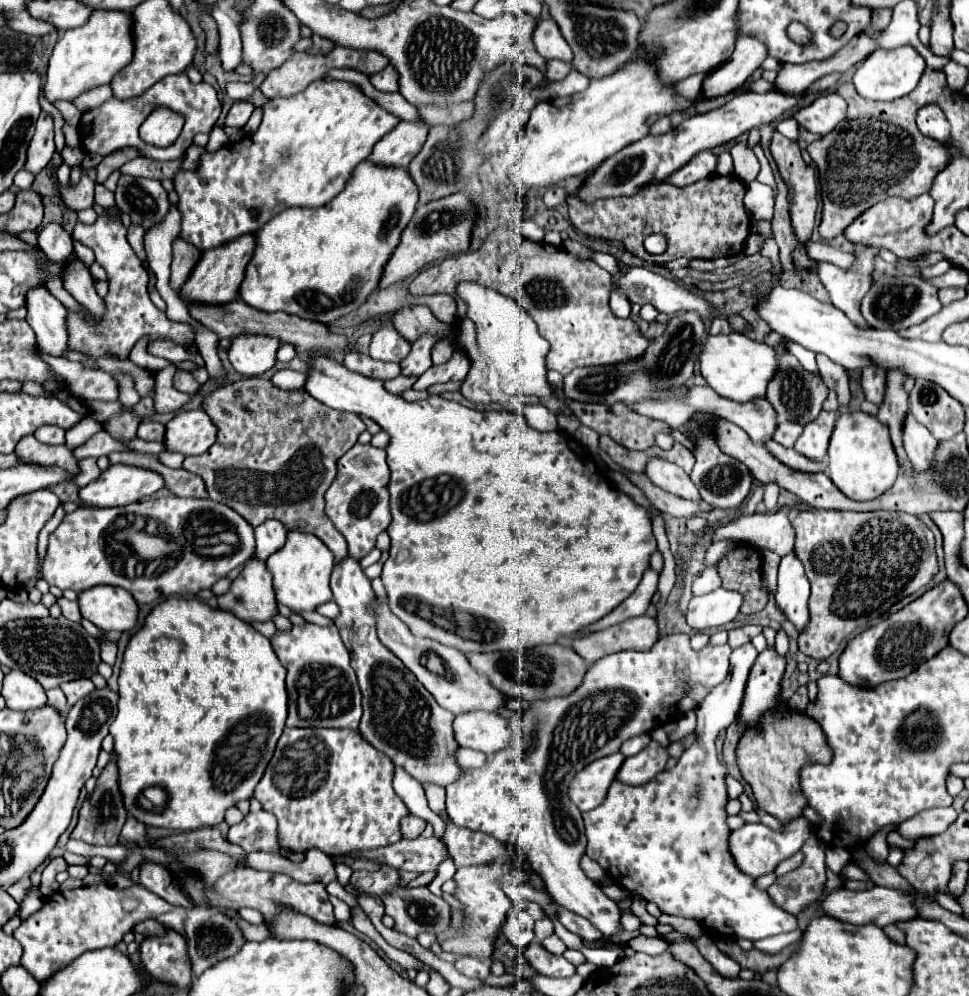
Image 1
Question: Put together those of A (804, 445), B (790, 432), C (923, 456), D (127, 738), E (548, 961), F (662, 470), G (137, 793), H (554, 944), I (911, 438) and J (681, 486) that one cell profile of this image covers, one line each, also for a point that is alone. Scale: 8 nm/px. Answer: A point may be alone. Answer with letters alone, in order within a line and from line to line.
A
B
C I
D G
E
F J
H

